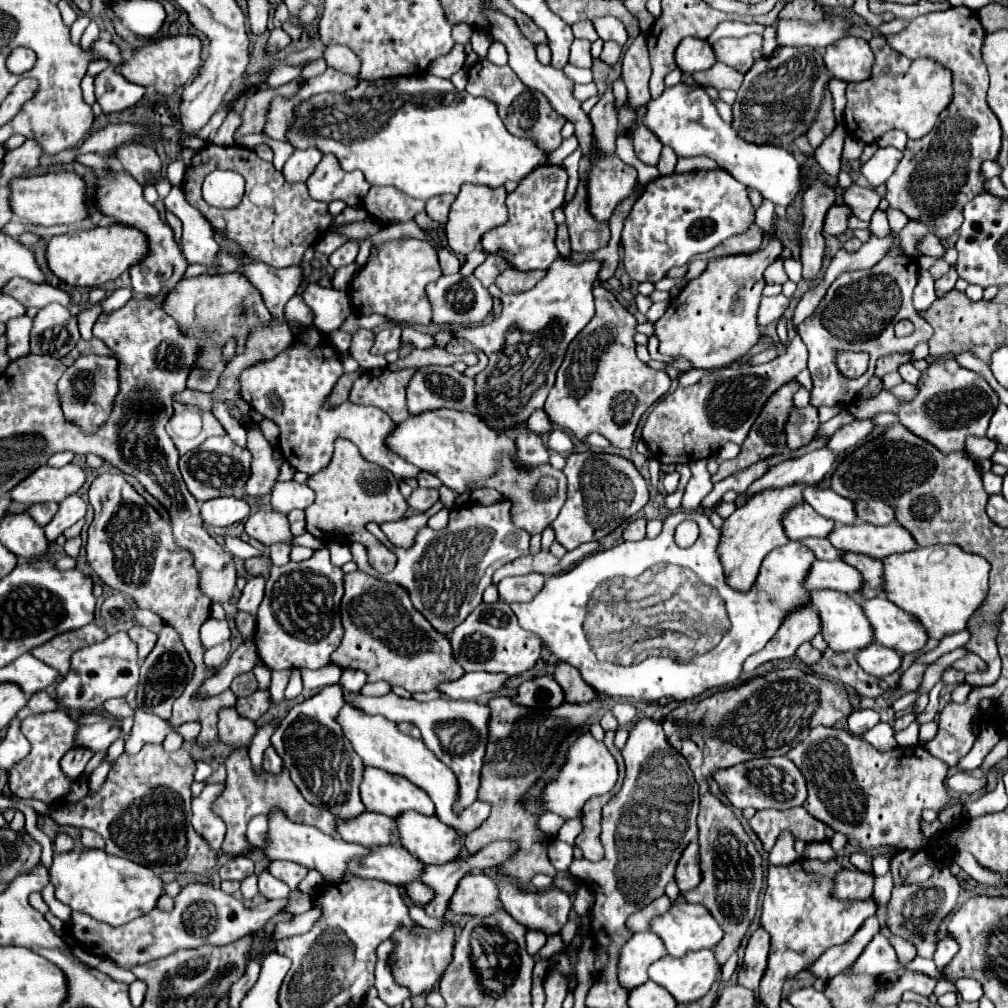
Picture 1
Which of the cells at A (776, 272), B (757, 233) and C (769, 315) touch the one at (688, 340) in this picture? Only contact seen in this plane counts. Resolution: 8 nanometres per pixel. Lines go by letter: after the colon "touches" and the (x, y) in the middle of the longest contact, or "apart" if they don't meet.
A: touches (765, 270)
B: touches (748, 253)
C: touches (757, 312)

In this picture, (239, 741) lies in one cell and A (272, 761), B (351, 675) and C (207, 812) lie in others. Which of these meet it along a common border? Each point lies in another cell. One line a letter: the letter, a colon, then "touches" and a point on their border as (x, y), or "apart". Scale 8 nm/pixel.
A: apart
B: apart
C: apart

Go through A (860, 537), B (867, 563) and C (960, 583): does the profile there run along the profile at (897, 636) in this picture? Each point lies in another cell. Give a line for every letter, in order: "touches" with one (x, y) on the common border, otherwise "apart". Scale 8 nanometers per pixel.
A: apart
B: touches (872, 597)
C: touches (908, 613)

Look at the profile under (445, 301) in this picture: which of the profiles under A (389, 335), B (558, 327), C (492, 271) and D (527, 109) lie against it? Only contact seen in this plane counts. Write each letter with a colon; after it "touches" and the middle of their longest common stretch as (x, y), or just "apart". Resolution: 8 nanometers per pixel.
A: apart
B: touches (469, 326)
C: touches (480, 281)
D: apart

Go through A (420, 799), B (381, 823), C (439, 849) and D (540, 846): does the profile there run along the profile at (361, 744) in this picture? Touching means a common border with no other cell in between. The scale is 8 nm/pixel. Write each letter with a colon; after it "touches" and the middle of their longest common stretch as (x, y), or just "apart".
A: touches (406, 780)
B: apart
C: touches (444, 822)
D: touches (489, 810)

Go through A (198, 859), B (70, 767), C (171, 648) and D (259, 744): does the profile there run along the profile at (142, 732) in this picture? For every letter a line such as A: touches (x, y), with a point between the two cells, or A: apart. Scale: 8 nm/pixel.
A: touches (141, 748)
B: apart
C: touches (149, 712)
D: apart

